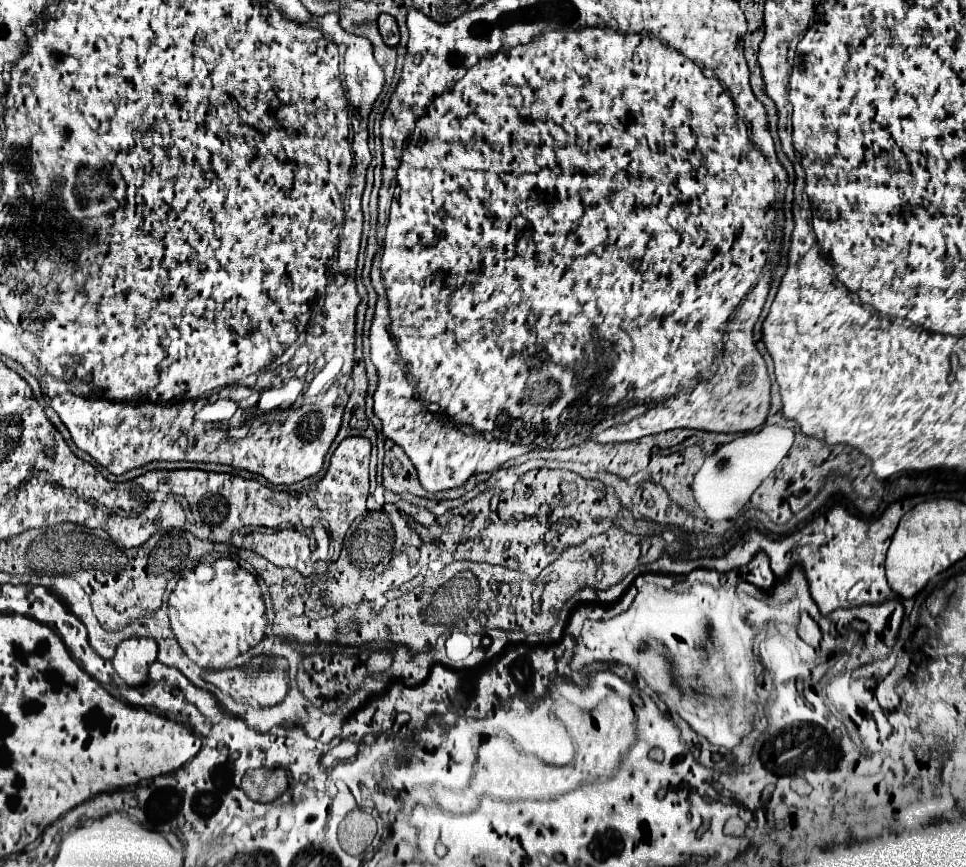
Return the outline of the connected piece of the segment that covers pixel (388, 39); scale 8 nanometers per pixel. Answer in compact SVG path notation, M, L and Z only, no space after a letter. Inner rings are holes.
M383 13L379 17L379 31L383 35L383 41L389 45L389 47L395 47L399 43L399 27L395 23L395 19L387 13Z

